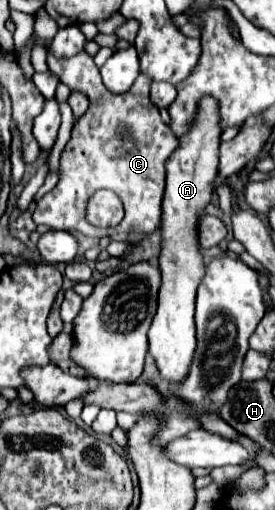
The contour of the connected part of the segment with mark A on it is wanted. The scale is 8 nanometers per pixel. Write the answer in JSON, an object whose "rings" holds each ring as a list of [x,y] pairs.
{"rings":[[[203,99],[203,111],[199,111],[199,123],[191,127],[187,139],[179,139],[181,145],[167,161],[167,195],[163,199],[163,247],[159,257],[159,267],[163,283],[159,289],[159,309],[149,329],[149,353],[155,365],[169,385],[179,385],[187,379],[193,355],[197,349],[195,333],[195,291],[199,279],[203,279],[203,257],[199,253],[199,243],[195,243],[195,221],[203,215],[205,205],[211,199],[217,179],[219,165],[219,115],[215,115],[215,103]]]}

